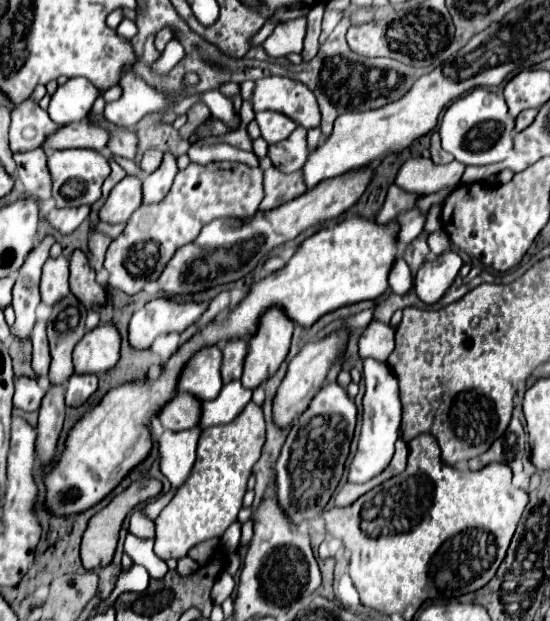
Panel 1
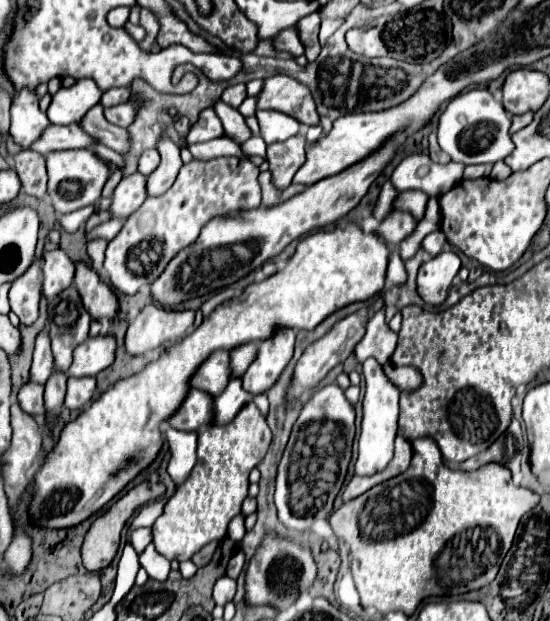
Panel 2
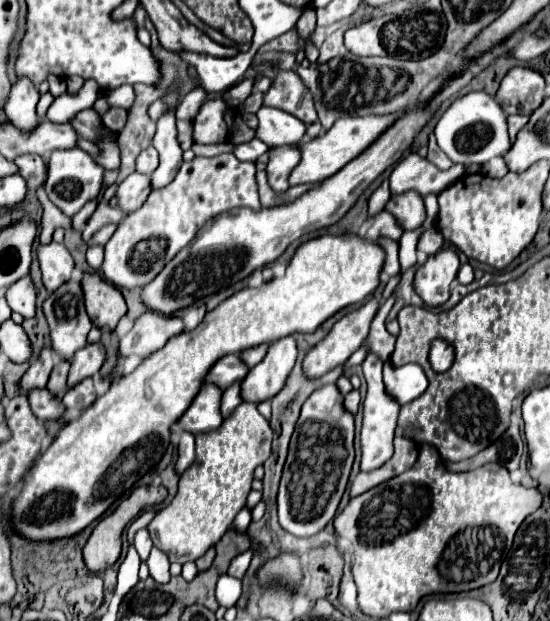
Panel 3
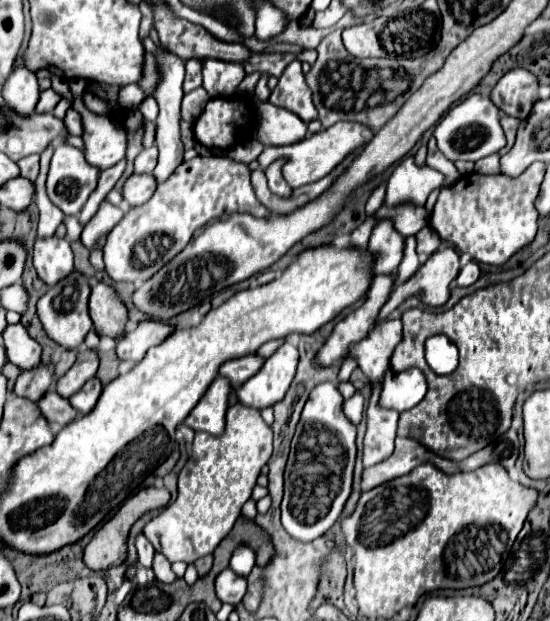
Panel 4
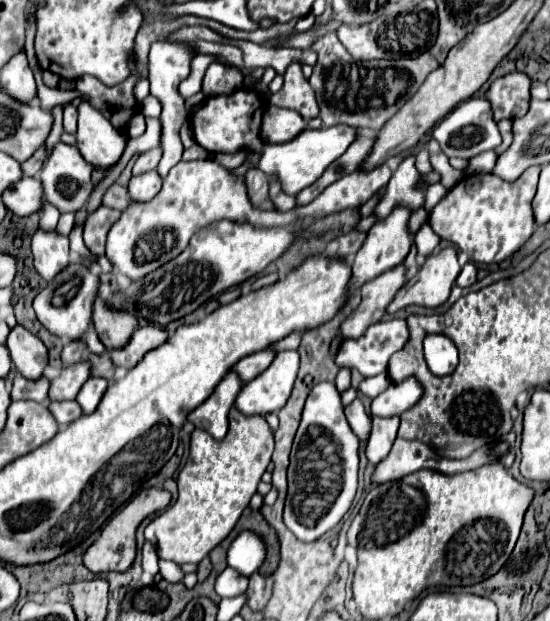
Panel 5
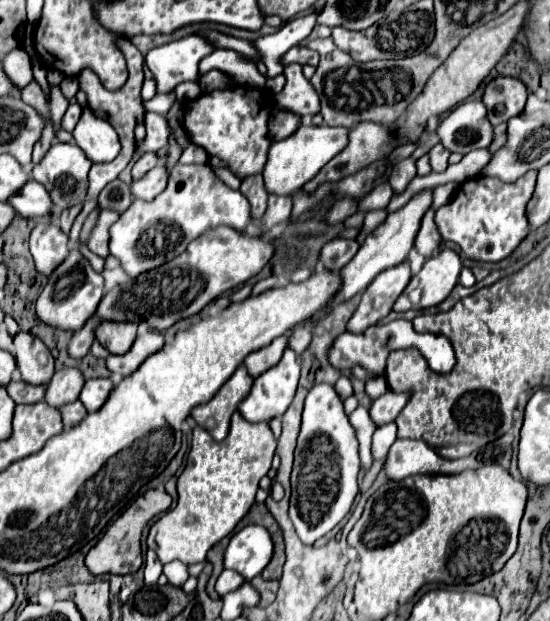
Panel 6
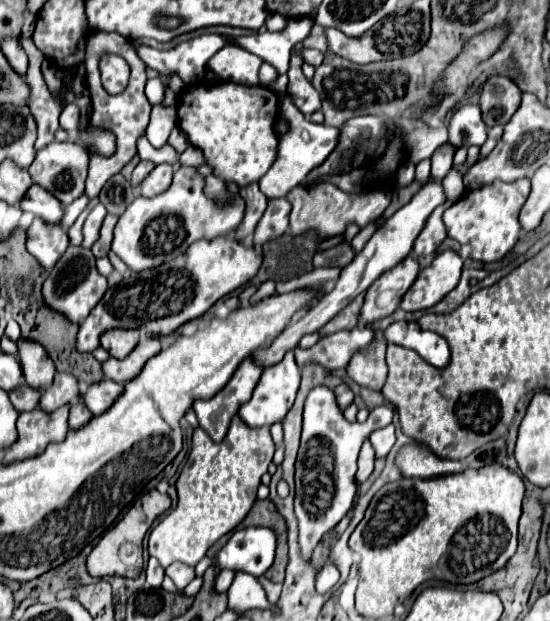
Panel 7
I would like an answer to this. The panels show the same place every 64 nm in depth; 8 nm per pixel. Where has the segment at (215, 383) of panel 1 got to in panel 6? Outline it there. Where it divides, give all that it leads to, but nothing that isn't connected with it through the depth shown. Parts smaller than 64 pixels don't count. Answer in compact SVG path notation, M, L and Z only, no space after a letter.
M280 336L270 346L252 352L250 356L244 358L244 366L246 366L248 374L252 378L258 378L262 372L266 372L268 368L272 368L280 360L280 356L282 356L284 350L286 350L286 336Z

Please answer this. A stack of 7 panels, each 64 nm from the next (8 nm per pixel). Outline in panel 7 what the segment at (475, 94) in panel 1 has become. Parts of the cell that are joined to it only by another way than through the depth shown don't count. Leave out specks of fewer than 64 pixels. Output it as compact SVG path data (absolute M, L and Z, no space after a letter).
M478 104L460 106L452 114L448 122L448 144L452 144L454 148L470 148L482 146L486 138L486 124L482 120Z

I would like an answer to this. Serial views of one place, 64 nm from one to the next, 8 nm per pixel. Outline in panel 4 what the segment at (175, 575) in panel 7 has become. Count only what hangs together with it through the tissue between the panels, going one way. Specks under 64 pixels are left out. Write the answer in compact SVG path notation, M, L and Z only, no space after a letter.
M156 552L156 554L154 554L152 570L154 570L156 580L160 580L160 582L164 582L164 584L170 584L172 580L176 580L174 572L170 570L170 562L168 562L168 560L166 560L166 558L164 558L160 552Z

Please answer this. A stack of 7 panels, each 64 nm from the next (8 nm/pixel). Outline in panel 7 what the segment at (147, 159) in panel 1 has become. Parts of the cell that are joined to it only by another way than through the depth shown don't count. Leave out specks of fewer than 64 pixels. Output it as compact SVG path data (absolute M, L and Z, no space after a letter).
M140 160L138 162L138 166L134 168L134 172L132 172L132 186L136 188L150 172L152 172L152 168L154 168L156 164L154 162L148 162L148 160Z

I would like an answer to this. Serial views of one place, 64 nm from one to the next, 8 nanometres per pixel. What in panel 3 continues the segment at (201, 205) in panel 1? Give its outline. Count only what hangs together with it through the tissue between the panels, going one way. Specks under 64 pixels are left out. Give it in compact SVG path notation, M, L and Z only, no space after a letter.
M220 154L214 158L194 158L184 162L174 182L166 188L154 190L142 208L130 212L106 244L102 272L116 288L142 288L156 278L156 274L184 248L196 232L214 216L232 208L248 206L260 210L256 164L242 162L234 154Z

